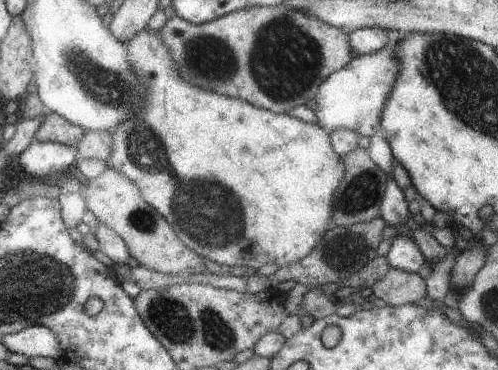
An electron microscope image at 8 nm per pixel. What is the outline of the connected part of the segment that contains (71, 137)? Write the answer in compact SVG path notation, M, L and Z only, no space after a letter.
M47 112L34 132L35 141L49 141L68 147L78 147L78 141L84 133L82 128L67 122L58 114Z

